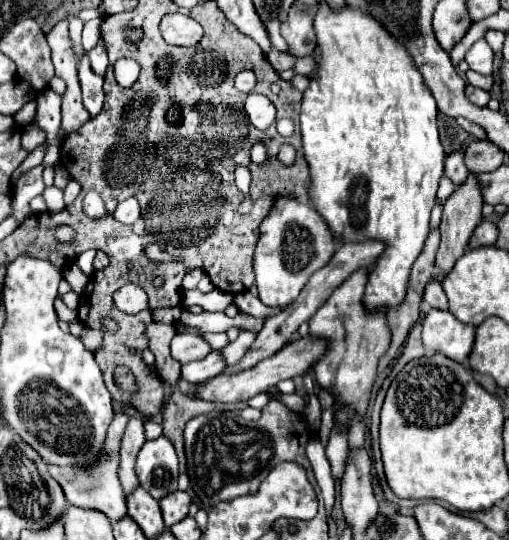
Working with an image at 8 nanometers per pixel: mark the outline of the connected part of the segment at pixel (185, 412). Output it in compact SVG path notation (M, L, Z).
M175 391L167 399L167 405L163 409L163 437L169 437L169 441L173 441L173 445L175 445L181 475L185 475L187 472L183 438L183 429L185 429L187 421L201 415L201 413L209 413L215 407L219 407L219 405L213 405L213 403L207 403L207 401L197 401L193 397L185 397L179 391Z

